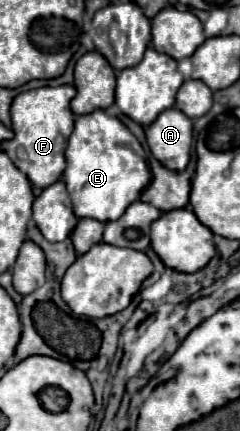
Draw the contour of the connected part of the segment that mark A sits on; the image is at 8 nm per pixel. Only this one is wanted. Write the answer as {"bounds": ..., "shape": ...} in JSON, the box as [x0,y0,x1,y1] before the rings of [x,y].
{"bounds":[147,109,193,171],"shape":[[[165,109],[147,129],[147,145],[157,161],[173,171],[183,171],[189,163],[193,121],[179,109]]]}

